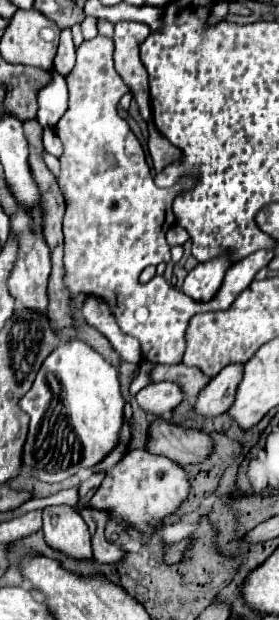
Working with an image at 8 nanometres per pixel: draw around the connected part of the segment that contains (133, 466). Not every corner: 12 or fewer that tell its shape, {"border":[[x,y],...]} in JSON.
{"border":[[132,449],[84,507],[148,537],[188,499],[182,467]]}

